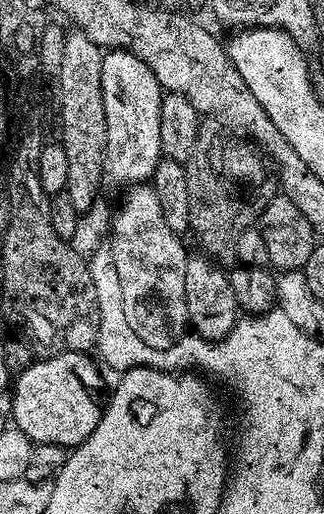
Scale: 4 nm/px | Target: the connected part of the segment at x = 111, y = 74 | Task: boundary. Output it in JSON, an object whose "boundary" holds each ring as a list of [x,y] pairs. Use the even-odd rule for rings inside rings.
{"boundary":[[[113,49],[104,52],[103,66],[101,67],[101,95],[105,99],[105,159],[103,160],[103,176],[108,182],[115,185],[130,187],[150,182],[157,163],[163,157],[161,147],[161,103],[165,91],[157,83],[157,75],[125,49]]]}

